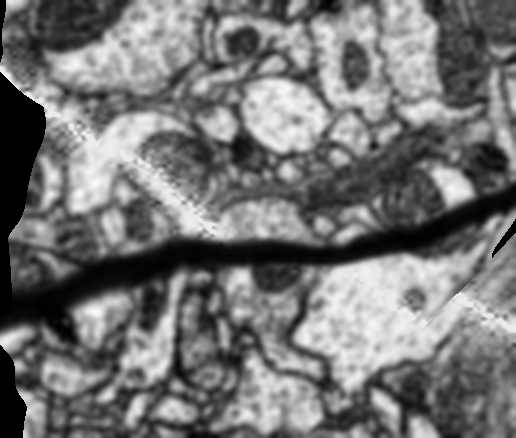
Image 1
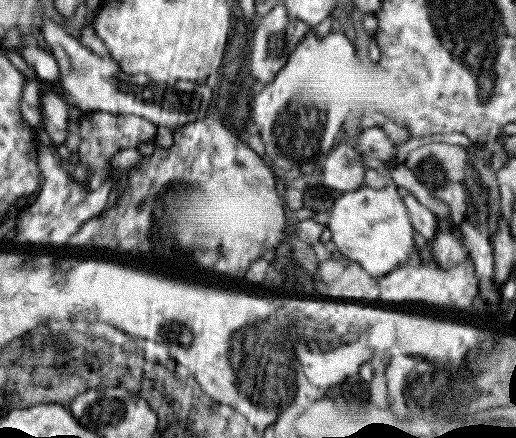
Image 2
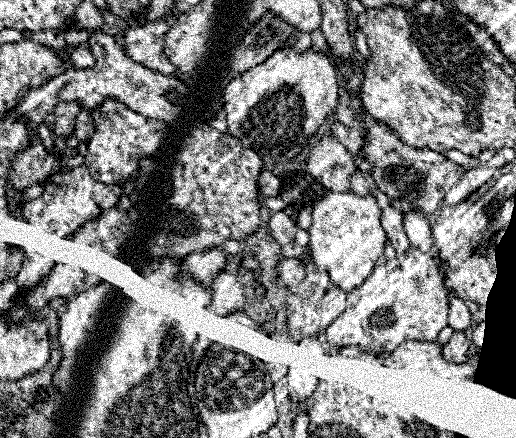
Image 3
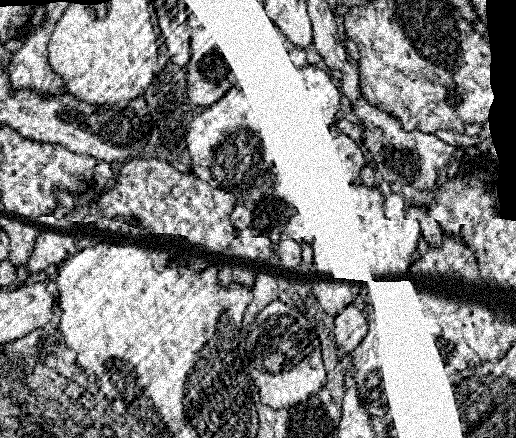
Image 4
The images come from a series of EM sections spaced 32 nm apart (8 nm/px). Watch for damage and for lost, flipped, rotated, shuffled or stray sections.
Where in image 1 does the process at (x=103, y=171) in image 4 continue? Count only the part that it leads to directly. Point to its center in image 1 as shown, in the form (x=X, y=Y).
(x=201, y=279)

